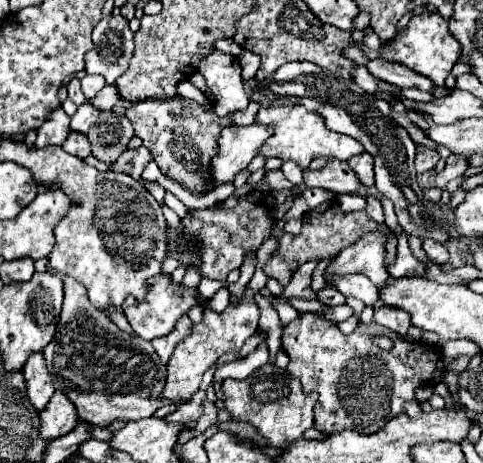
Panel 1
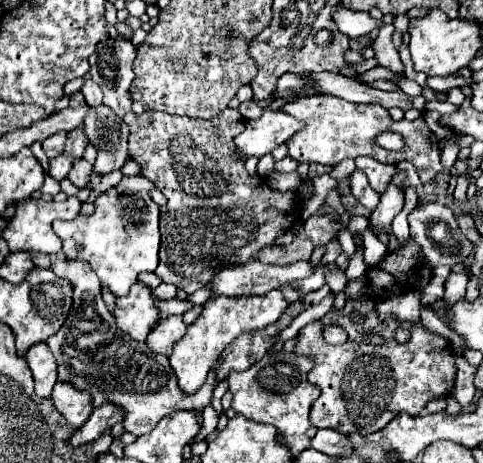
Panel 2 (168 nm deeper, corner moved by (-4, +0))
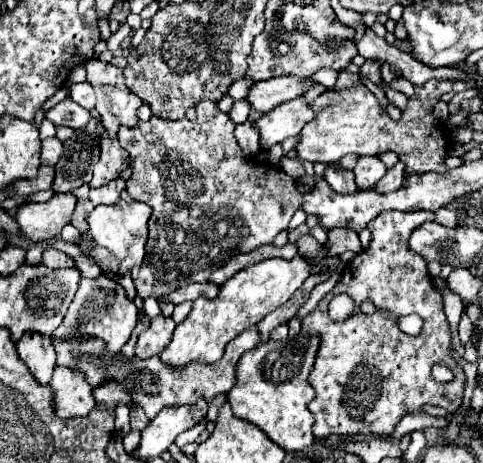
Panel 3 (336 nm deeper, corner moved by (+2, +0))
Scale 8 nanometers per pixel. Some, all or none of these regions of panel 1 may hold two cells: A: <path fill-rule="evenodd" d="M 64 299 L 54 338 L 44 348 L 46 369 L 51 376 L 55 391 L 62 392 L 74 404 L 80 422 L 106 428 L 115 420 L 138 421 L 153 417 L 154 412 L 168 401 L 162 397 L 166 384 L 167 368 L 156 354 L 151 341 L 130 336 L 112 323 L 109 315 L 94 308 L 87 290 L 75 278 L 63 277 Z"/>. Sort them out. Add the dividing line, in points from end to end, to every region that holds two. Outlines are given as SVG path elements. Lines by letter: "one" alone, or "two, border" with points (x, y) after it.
A: one

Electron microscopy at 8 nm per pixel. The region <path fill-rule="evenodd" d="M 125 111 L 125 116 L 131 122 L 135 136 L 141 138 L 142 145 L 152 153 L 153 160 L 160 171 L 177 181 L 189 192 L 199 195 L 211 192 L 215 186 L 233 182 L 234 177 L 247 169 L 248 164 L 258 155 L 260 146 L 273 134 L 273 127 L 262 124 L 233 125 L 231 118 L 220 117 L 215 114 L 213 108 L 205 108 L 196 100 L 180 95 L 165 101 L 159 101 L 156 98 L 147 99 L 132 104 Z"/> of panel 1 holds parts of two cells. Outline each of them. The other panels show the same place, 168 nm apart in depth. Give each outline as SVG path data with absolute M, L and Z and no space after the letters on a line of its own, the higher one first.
M180 95L165 101L147 99L132 104L125 111L135 136L141 138L142 145L152 153L160 171L191 193L211 192L211 160L217 153L220 133L226 126L233 125L231 118L220 117L213 108L205 108L196 100Z
M262 124L226 126L218 137L218 150L211 160L211 186L233 182L272 134L273 127Z

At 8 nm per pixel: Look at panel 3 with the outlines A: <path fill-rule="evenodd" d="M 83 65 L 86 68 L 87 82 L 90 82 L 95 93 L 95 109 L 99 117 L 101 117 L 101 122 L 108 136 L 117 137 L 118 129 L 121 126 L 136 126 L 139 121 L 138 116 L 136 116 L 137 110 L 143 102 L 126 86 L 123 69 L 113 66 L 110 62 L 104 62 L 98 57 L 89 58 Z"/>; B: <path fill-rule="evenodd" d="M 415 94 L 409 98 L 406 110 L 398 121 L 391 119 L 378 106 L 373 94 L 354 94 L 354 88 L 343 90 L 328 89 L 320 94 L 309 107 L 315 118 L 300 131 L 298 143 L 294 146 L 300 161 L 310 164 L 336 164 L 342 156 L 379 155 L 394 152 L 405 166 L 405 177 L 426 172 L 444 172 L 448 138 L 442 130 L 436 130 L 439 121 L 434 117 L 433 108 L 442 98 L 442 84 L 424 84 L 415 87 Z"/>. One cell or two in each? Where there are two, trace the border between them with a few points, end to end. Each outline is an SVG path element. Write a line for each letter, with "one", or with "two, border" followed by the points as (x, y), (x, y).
A: one
B: one

